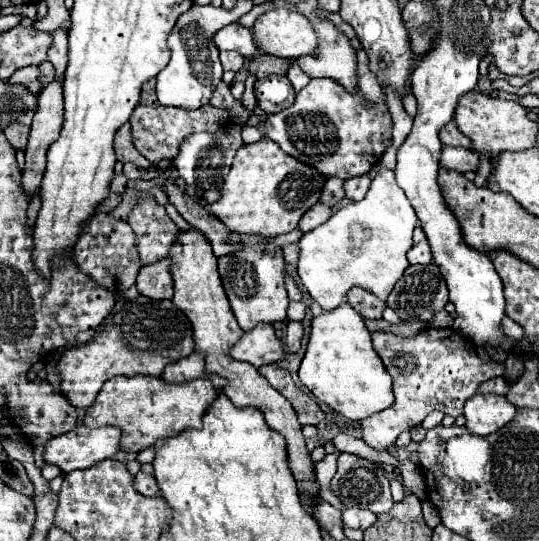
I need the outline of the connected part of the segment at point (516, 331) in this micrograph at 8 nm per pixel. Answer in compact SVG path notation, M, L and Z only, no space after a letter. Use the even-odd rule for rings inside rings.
M509 316L503 318L501 330L503 330L509 338L513 338L513 340L521 340L521 336L523 336L523 328L521 328L517 322L513 322Z

